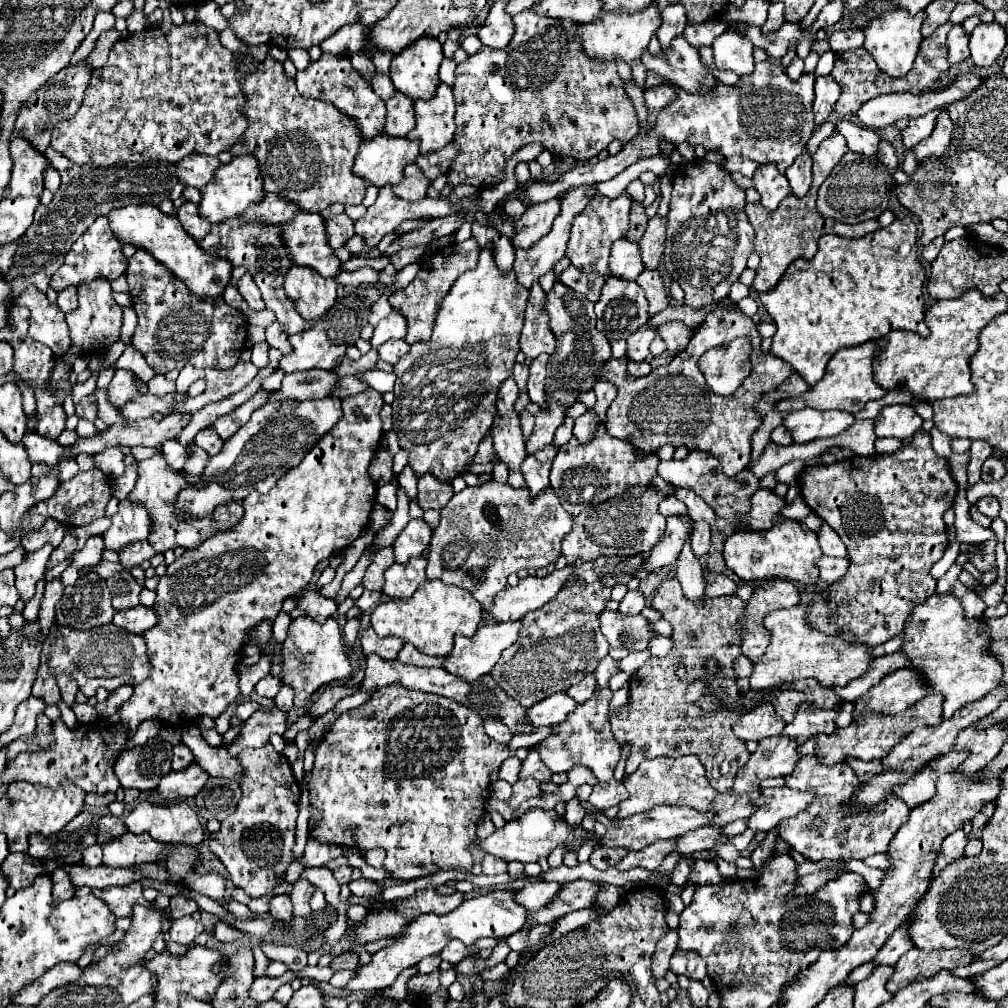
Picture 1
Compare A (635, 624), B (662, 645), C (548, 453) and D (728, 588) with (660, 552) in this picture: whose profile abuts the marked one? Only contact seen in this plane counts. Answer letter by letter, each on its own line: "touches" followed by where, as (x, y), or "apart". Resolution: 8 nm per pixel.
A: apart
B: apart
C: apart
D: apart

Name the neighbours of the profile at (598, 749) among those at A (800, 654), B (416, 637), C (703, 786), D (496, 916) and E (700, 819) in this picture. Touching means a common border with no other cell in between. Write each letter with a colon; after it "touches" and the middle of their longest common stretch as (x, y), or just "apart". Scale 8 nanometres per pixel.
A: apart
B: apart
C: touches (626, 790)
D: apart
E: touches (594, 806)

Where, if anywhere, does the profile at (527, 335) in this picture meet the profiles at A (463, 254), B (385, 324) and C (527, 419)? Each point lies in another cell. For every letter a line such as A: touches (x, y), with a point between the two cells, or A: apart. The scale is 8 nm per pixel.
A: apart
B: apart
C: apart

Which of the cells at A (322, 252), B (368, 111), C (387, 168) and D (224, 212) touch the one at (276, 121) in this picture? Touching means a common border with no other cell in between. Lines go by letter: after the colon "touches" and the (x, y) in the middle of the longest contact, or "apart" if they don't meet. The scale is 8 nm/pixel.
A: touches (310, 211)
B: touches (331, 105)
C: touches (353, 164)
D: touches (258, 168)

